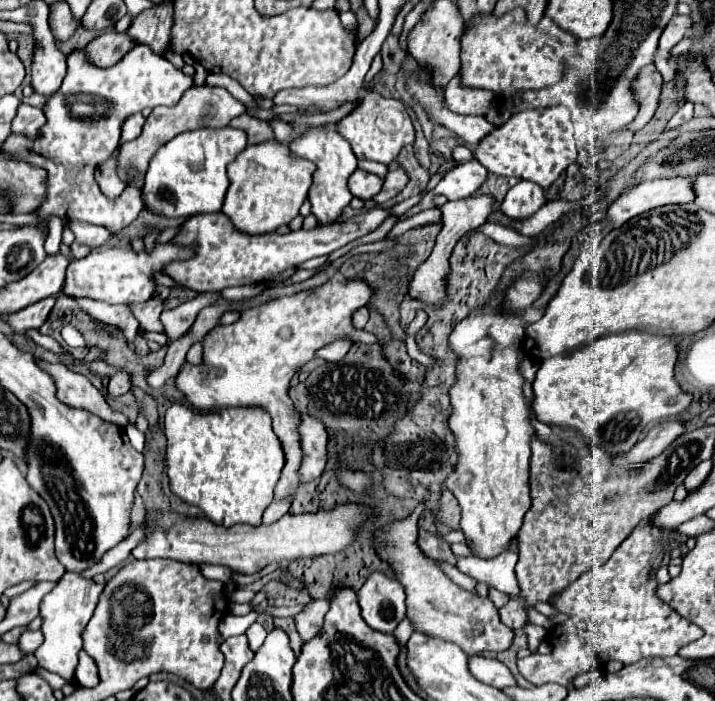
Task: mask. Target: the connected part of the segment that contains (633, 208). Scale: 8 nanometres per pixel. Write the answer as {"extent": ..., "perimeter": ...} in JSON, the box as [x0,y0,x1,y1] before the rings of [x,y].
{"extent":[609,178,695,226],"perimeter":[[[655,178],[645,180],[627,194],[621,194],[609,206],[609,218],[615,226],[623,226],[629,218],[665,206],[665,204],[687,204],[695,200],[693,178]]]}

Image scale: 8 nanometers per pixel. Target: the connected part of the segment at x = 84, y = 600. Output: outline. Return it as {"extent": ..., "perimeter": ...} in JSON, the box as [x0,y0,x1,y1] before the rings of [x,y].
{"extent":[39,572,103,676],"perimeter":[[[65,572],[63,578],[57,582],[57,586],[41,602],[41,616],[43,616],[41,630],[45,634],[45,642],[41,644],[39,652],[49,652],[57,656],[57,668],[63,668],[63,672],[59,672],[61,676],[69,676],[67,668],[71,668],[75,676],[77,652],[83,648],[81,632],[87,626],[89,618],[93,616],[101,592],[103,584],[95,584],[93,580],[81,578],[77,572]]]}

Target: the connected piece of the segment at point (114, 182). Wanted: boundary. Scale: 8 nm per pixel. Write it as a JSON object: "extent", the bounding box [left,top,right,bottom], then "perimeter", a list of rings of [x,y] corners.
{"extent":[94,150,126,199],"perimeter":[[[115,150],[110,159],[96,169],[94,175],[101,192],[111,199],[120,196],[126,188],[126,184],[117,175],[117,157],[118,150]]]}

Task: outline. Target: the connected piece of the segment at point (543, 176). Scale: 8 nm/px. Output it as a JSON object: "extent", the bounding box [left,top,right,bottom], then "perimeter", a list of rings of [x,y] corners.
{"extent":[475,106,577,192],"perimeter":[[[549,106],[513,112],[503,126],[479,142],[475,148],[475,158],[493,174],[531,180],[547,192],[561,172],[577,160],[569,110],[565,106]]]}

